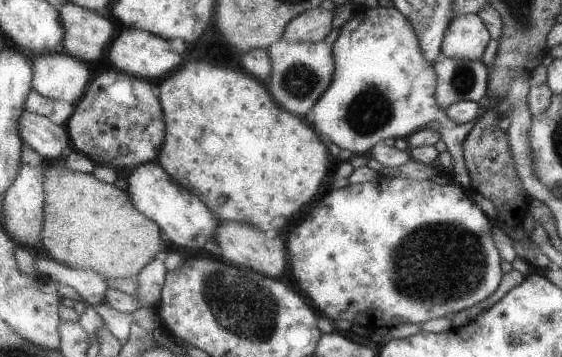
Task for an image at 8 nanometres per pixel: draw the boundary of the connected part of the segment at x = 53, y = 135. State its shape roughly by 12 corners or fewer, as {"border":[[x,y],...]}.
{"border":[[24,109],[19,130],[44,159],[72,146],[65,123]]}

